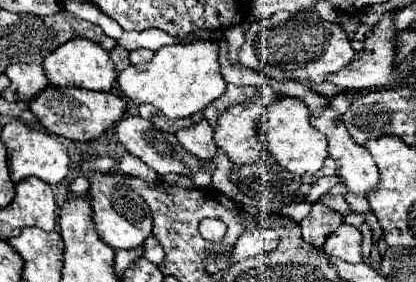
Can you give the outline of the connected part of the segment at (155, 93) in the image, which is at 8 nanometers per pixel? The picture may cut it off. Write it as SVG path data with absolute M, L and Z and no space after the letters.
M198 40L190 44L172 44L156 50L150 64L128 66L118 76L122 96L134 104L152 104L168 118L188 118L202 112L212 100L220 98L226 90L226 82L220 74L218 42Z

